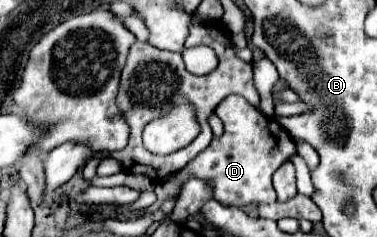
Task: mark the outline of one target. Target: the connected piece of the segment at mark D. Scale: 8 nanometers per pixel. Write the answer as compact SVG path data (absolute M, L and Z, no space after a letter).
M240 95L226 97L218 107L216 115L224 123L224 135L214 139L198 157L194 157L182 171L170 174L155 187L156 202L140 217L148 216L158 209L168 198L178 199L183 184L190 177L198 177L208 181L214 187L214 199L226 207L244 207L258 203L274 203L276 191L272 187L272 173L288 161L288 157L296 151L292 137L272 119L264 117L256 107L246 103Z

